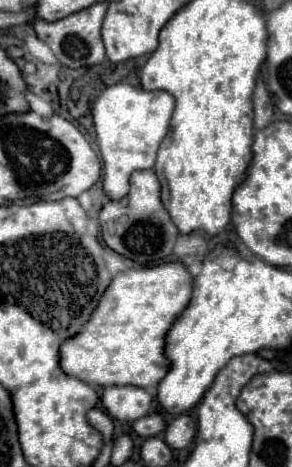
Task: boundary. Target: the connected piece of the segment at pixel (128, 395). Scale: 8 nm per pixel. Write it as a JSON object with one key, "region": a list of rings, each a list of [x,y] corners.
{"region":[[[110,386],[104,388],[100,402],[112,418],[134,422],[150,412],[152,394],[138,386]]]}

